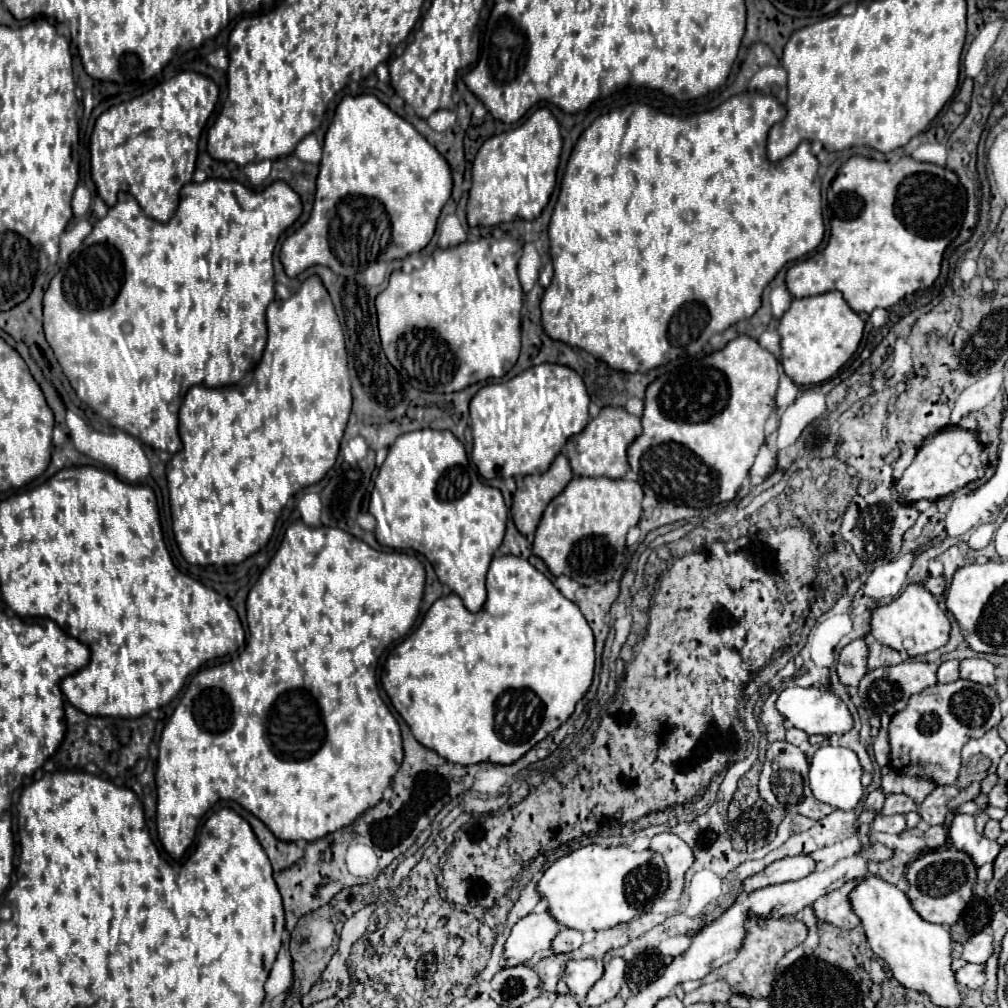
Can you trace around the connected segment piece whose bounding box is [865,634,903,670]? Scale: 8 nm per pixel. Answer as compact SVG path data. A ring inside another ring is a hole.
M871 634L865 640L869 644L869 670L881 668L881 666L895 666L895 664L903 662L903 658L901 658L901 654L897 650L881 646Z

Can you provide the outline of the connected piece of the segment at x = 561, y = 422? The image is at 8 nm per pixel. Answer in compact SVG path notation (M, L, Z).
M541 364L533 366L503 384L489 384L481 388L471 400L471 432L473 452L471 458L485 480L491 478L515 478L529 474L543 474L557 458L567 440L579 434L589 422L589 394L579 374L567 366Z

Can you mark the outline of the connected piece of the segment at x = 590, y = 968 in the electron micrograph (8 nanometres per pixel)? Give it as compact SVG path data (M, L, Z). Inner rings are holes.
M571 960L565 968L565 982L579 998L585 998L591 986L601 978L603 962L597 960Z

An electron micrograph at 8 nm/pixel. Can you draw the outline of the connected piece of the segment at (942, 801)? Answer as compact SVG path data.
M941 786L941 788L935 788L927 798L925 802L919 806L919 812L921 812L921 818L935 826L935 824L945 824L947 820L947 814L949 814L949 808L947 808L947 802L951 798L955 798L959 794L959 790L955 786Z

